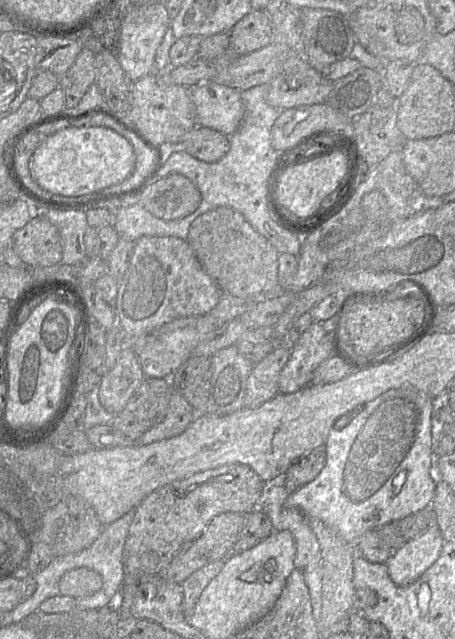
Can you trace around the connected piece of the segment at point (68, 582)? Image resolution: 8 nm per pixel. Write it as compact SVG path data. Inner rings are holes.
M80 567L67 571L59 581L62 595L81 598L93 595L102 588L102 577L95 570Z

